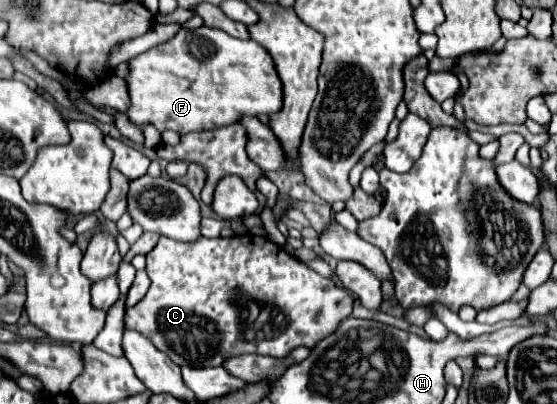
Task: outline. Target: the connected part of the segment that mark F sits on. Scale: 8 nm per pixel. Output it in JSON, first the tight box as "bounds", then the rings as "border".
{"bounds":[125,28,283,134],"border":[[[181,28],[171,40],[135,56],[129,60],[129,74],[125,78],[131,106],[127,110],[129,122],[135,126],[153,124],[159,132],[173,130],[187,134],[195,130],[215,130],[221,126],[235,124],[239,116],[275,114],[283,106],[281,80],[275,72],[275,64],[267,50],[253,40],[237,40],[217,28]]]}

